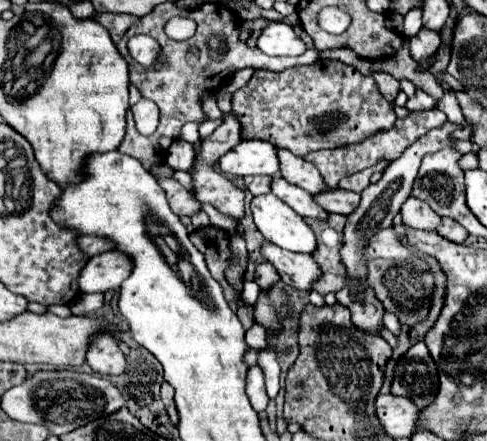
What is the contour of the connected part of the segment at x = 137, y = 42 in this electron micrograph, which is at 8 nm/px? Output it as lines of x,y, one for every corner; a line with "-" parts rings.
133,36
127,42
129,54
133,60
137,60
143,68
155,68
159,62
159,54
161,54
161,46
155,38
151,36

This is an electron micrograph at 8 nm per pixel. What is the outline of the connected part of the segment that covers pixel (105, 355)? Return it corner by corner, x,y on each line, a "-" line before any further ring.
99,332
97,336
93,336
93,340
89,342
85,360
97,374
115,376
115,374
121,374
127,366
125,356
117,346
117,340
109,332

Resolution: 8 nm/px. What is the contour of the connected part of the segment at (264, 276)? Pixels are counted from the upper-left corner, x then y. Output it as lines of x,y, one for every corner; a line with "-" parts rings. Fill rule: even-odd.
263,262
263,264
257,266
257,270
255,270
255,282
257,282
261,288
269,288
269,286
273,286
277,280
279,280
277,270
275,270
269,262

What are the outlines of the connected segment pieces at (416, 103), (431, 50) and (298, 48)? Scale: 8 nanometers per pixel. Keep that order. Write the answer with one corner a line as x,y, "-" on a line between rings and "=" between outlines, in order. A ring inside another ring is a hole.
417,90
415,98
407,100
409,110
427,110
427,108
433,108
433,106
435,106
435,100
429,94
425,94
423,90
=
421,28
417,36
409,38
409,52
411,52
411,58
417,60
417,62
419,62
419,60
429,60
429,58
439,50
439,44
441,44
439,32
=
269,20
257,38
257,48
269,56
299,56
307,50
291,26

